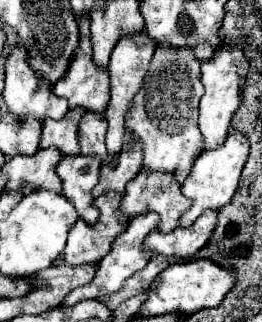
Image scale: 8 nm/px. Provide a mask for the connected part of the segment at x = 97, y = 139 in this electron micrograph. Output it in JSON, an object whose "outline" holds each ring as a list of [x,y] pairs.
{"outline":[[[85,112],[81,124],[79,124],[79,144],[81,154],[97,154],[103,162],[109,162],[109,154],[105,148],[105,132],[107,132],[107,120],[103,116],[93,116],[93,112]]]}

